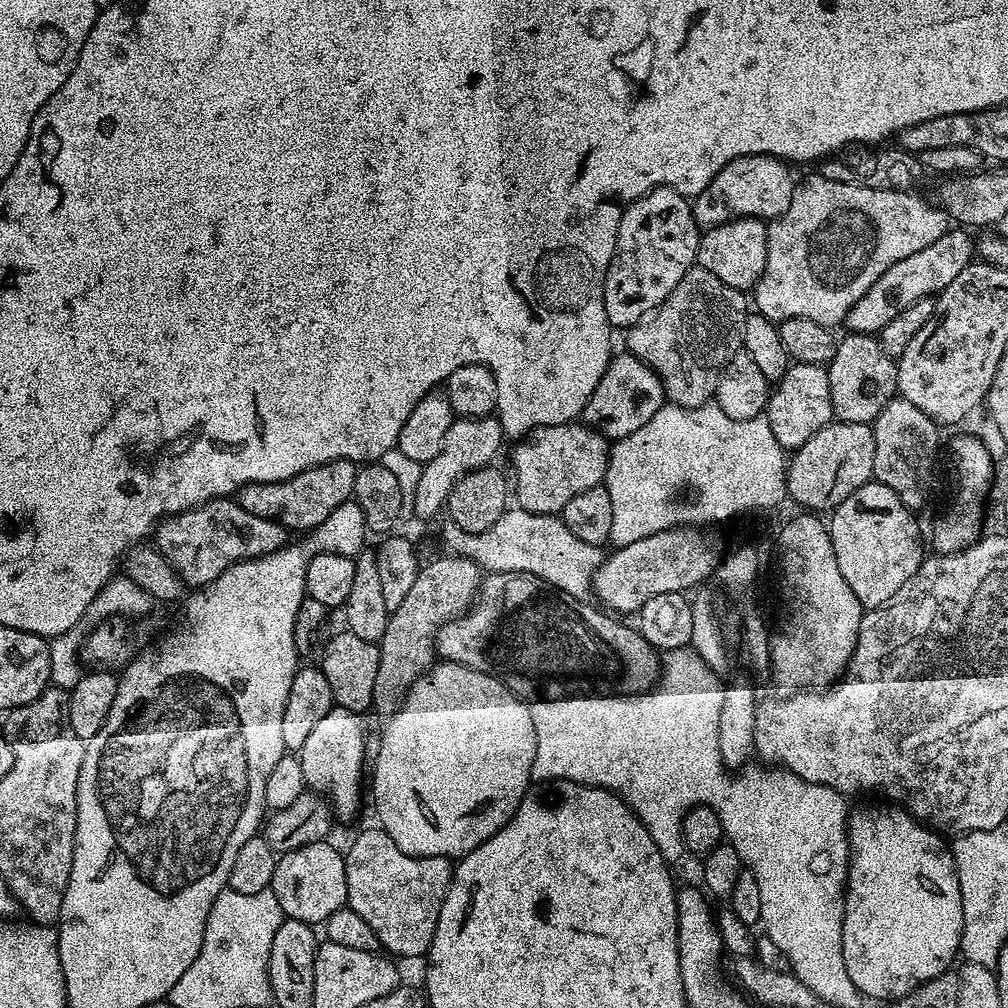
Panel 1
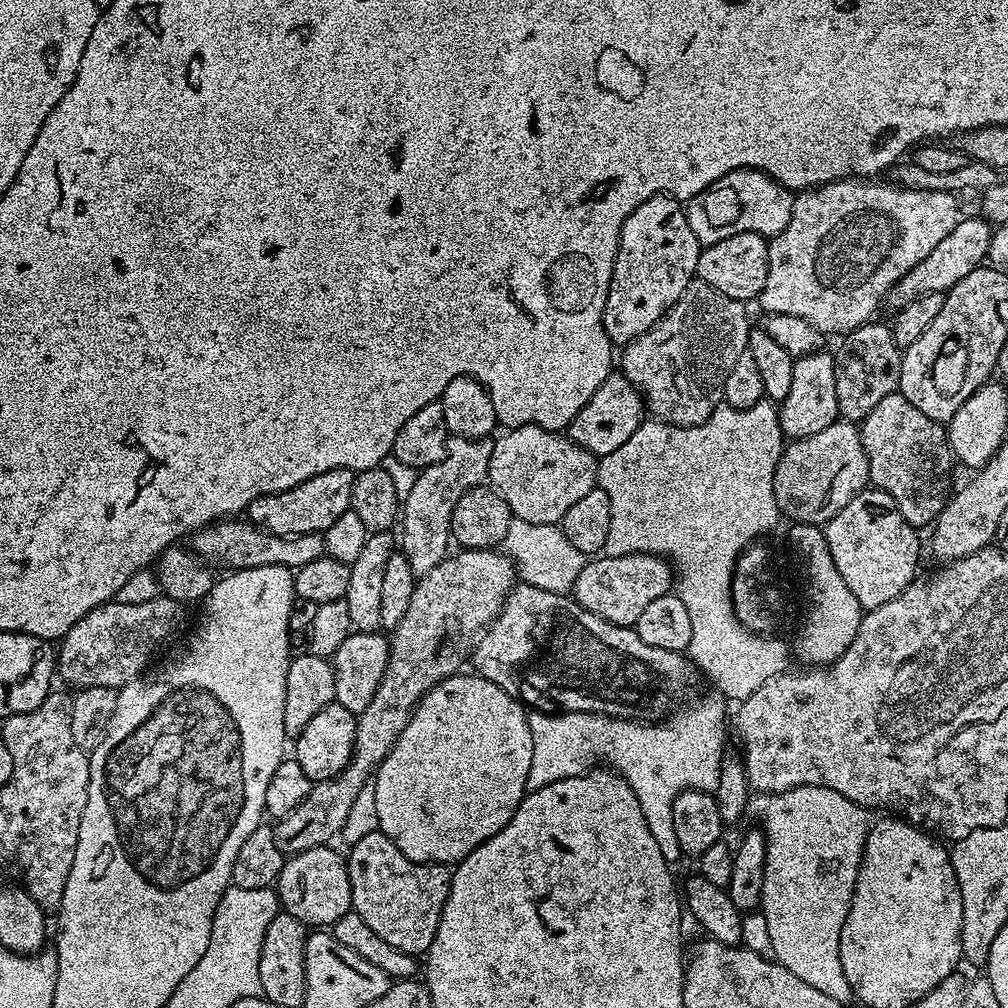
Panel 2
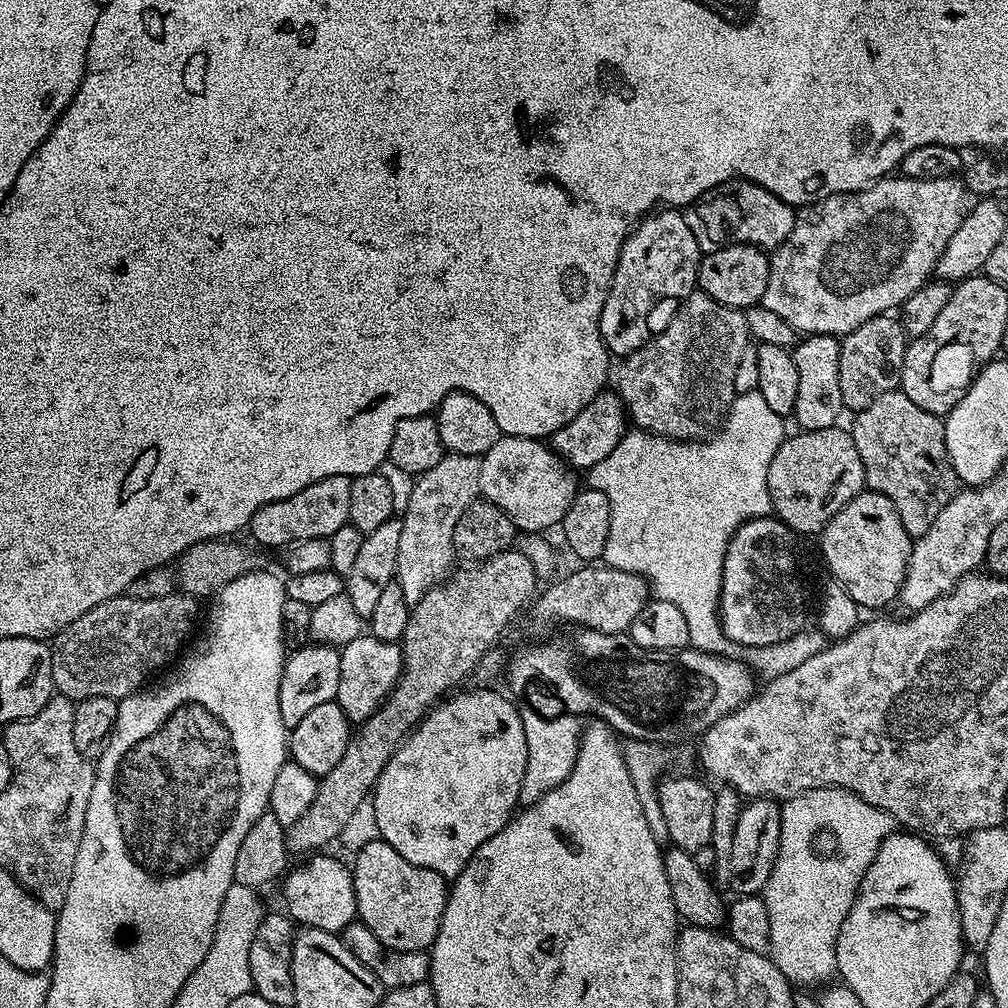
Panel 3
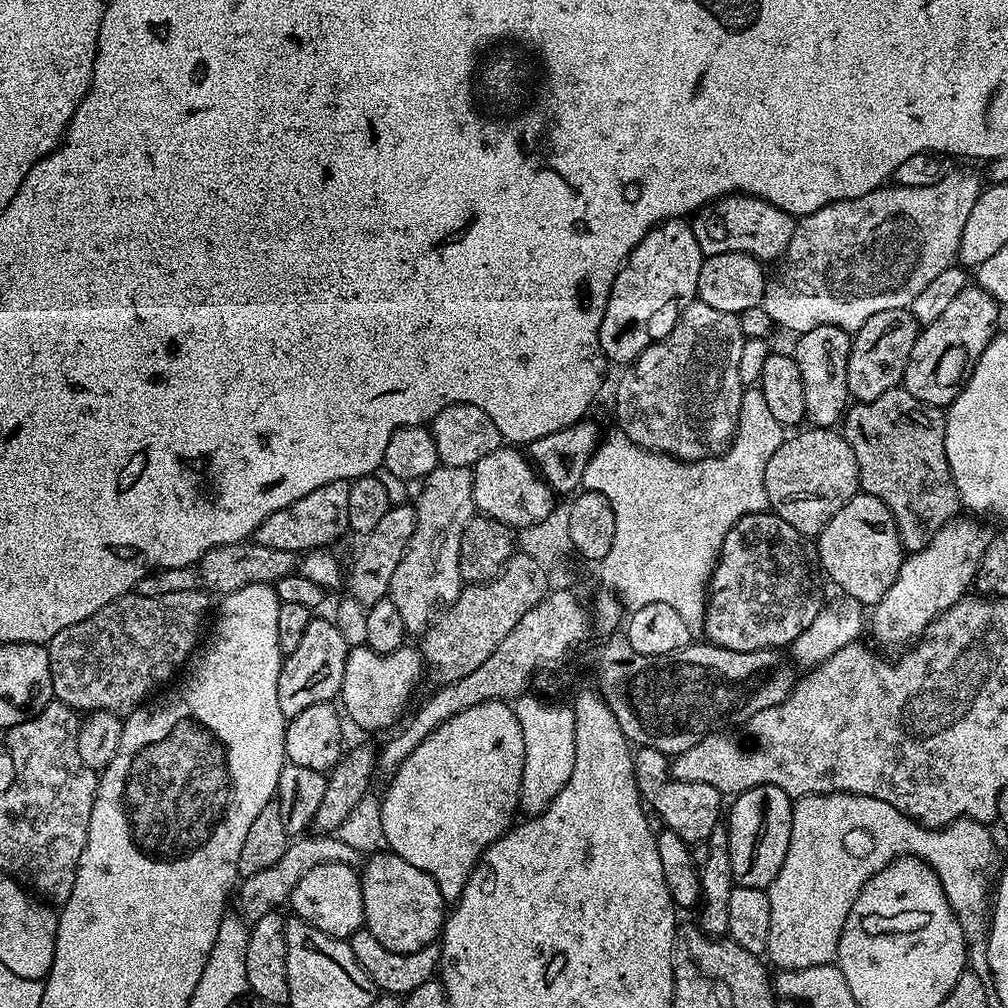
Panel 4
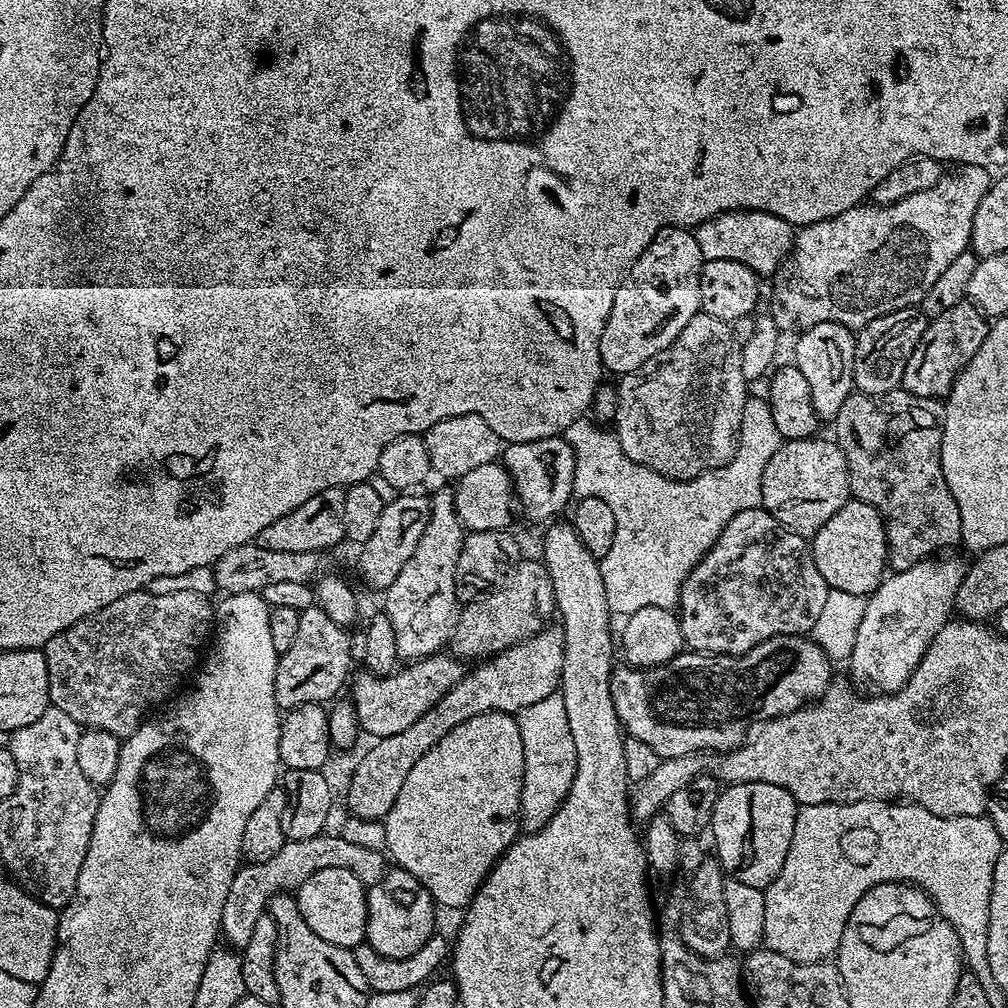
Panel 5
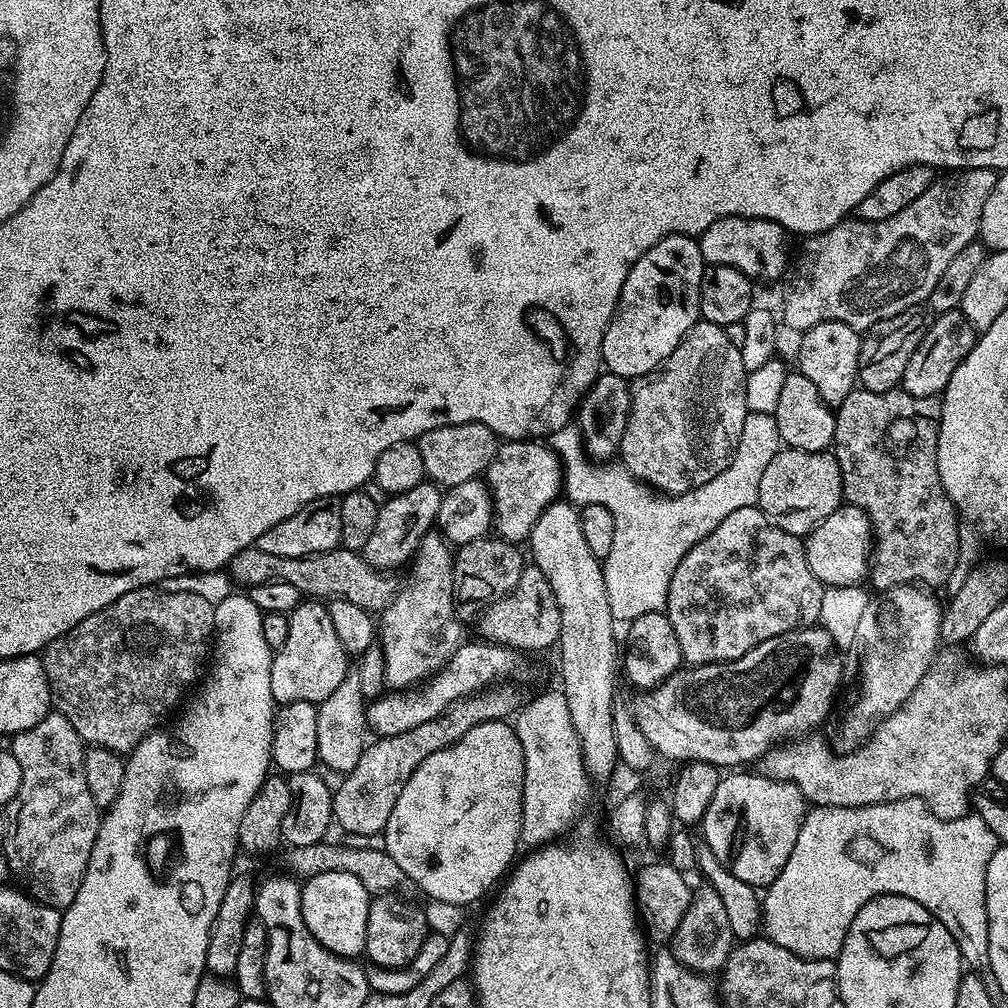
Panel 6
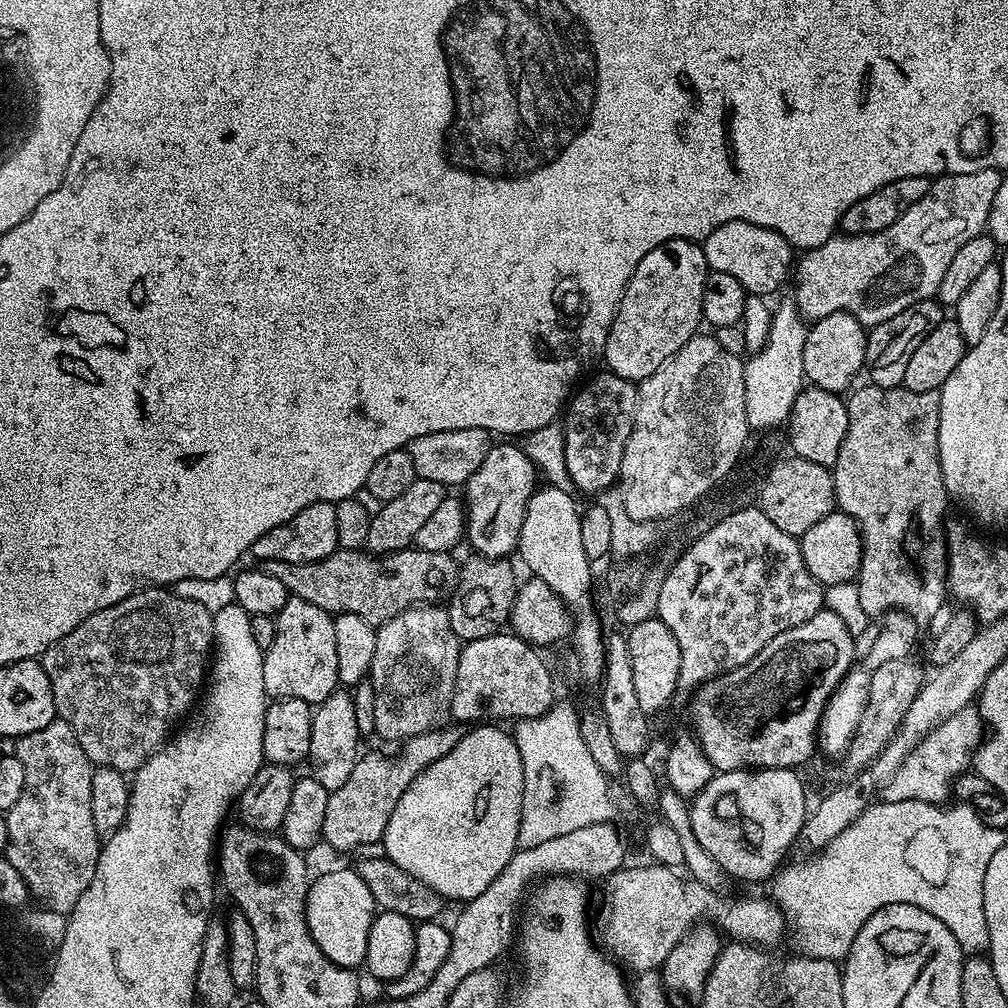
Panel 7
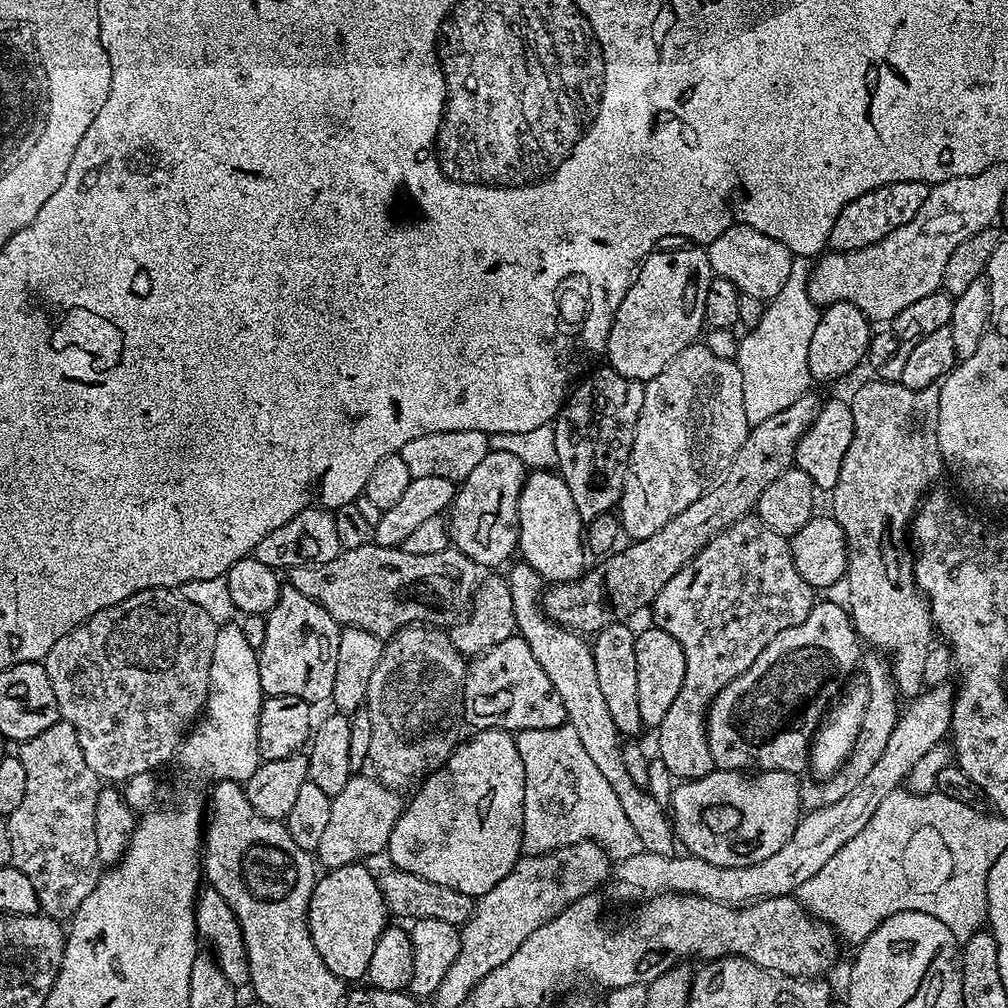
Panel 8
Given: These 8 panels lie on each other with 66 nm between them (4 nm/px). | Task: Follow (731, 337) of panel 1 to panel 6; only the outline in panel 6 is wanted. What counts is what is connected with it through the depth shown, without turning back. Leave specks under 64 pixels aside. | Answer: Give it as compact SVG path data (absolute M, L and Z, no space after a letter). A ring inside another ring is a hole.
M701 319L684 335L682 342L678 342L670 358L666 358L653 372L631 381L632 405L622 434L619 459L637 480L661 494L680 496L710 482L710 478L726 470L742 438L742 426L746 426L749 414L747 380L740 348L727 341L724 325Z

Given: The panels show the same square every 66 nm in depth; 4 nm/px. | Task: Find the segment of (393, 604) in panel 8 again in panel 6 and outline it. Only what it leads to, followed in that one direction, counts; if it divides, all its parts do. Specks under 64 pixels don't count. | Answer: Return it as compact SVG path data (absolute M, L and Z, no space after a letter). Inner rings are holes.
M253 546L234 554L226 571L232 577L233 585L244 584L245 589L260 586L262 582L287 582L297 588L301 597L349 600L354 602L354 606L362 606L373 614L383 613L398 591L398 583L392 577L395 575L385 574L381 569L370 566L359 551L343 546L302 558L277 558L276 555L266 554Z

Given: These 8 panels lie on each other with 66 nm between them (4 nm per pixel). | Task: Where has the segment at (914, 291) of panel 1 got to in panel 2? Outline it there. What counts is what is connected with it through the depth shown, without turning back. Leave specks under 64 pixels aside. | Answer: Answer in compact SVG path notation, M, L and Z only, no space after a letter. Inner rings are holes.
M979 215L976 216L970 217L969 220L968 217L960 219L958 226L954 226L954 230L950 230L950 234L946 234L946 238L942 238L942 242L938 242L938 246L934 246L934 250L930 250L930 254L926 254L926 258L922 258L922 262L918 262L918 266L914 266L914 270L906 273L888 291L886 304L887 307L890 306L889 309L895 310L906 306L906 302L914 302L914 298L918 298L922 294L948 292L954 286L958 286L958 282L962 282L962 278L966 278L966 274L970 274L970 270L981 268L988 260L994 228L987 220Z

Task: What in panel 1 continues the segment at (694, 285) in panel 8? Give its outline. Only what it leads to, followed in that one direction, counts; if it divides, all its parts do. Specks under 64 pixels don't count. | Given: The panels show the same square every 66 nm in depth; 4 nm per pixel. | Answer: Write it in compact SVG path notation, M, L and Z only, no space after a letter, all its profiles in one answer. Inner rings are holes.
M651 188L645 196L625 207L616 235L616 249L604 279L604 309L613 329L627 330L644 316L655 312L666 297L682 282L682 278L696 264L696 251L702 232L698 227L689 197L672 188Z

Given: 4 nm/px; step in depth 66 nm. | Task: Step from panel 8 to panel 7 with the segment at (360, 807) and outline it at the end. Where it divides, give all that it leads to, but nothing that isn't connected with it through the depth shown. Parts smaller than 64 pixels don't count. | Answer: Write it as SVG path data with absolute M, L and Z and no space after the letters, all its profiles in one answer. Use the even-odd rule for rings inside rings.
M445 726L435 732L415 736L413 740L407 741L401 747L404 749L393 760L384 760L383 754L380 752L372 752L369 756L361 755L354 770L350 773L350 778L341 787L328 793L326 822L322 822L323 843L325 845L328 843L330 847L337 848L340 852L352 852L355 848L366 847L367 844L379 845L384 839L386 822L390 822L390 814L394 814L394 806L398 806L398 798L402 798L402 794L406 794L410 782L414 782L414 778L422 770L426 770L426 766L430 766L438 758L442 758L442 754L450 754L450 750L454 750L454 746L458 746L462 732L461 729L452 727Z

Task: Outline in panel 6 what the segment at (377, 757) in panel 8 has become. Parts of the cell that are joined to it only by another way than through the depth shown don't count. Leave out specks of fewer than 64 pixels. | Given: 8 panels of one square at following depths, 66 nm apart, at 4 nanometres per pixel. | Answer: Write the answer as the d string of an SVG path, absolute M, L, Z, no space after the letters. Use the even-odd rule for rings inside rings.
M440 534L420 540L408 585L384 609L378 620L378 643L384 655L384 683L392 690L408 690L432 679L460 649L460 620L456 617L457 597L452 583L453 545Z

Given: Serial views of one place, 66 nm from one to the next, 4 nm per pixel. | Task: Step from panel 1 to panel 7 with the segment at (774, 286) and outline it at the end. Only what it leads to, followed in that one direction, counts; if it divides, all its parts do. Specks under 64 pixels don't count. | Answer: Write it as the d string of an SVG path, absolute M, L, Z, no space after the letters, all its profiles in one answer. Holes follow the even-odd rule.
M995 168L975 170L974 173L970 174L937 176L929 183L926 194L922 198L918 198L918 202L914 202L914 206L910 206L910 210L903 212L903 214L886 230L878 230L874 234L858 234L857 236L834 234L826 242L822 242L822 246L807 249L807 251L801 255L804 256L801 260L799 257L798 263L794 268L794 284L796 280L796 295L794 295L794 301L803 319L808 322L815 322L822 318L826 318L826 314L845 312L854 318L858 318L860 324L871 326L874 324L881 324L890 318L894 318L894 314L902 314L902 310L915 308L921 300L933 299L938 290L938 282L942 282L942 278L946 275L946 270L950 266L950 261L954 258L955 252L957 252L961 246L966 246L966 242L970 242L970 238L981 235L981 233L987 229L990 206L994 206L994 194L998 194L1000 178L1001 173Z

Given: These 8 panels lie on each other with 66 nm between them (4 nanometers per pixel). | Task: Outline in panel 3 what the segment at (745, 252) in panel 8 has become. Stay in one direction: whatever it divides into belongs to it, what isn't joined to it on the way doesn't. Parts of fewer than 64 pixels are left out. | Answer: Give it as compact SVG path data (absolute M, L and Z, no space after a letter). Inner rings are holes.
M728 180L711 188L683 209L686 226L694 234L701 253L713 252L727 244L753 244L756 248L774 250L794 230L797 209L782 202L778 194L770 194L762 186L749 180Z

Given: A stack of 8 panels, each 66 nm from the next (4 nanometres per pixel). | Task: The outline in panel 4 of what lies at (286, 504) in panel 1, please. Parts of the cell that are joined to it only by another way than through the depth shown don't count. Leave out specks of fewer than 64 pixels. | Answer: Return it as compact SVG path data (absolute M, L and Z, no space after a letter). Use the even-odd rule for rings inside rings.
M349 481L326 482L326 486L318 486L306 494L306 498L298 498L298 502L290 502L282 510L274 510L262 526L254 533L255 543L270 546L270 550L286 550L303 554L312 548L328 548L343 532L349 531L347 515L349 513Z

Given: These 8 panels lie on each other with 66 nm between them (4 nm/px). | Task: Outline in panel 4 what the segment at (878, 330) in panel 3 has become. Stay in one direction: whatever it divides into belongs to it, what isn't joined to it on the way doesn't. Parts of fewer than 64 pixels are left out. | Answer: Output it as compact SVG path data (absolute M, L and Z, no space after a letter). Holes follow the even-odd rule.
M906 308L882 310L882 314L866 318L866 322L862 322L862 326L852 336L852 349L846 370L849 397L865 404L874 398L882 398L882 394L897 387L903 381L910 350L914 350L914 342L921 331L921 324L916 321L911 310Z

